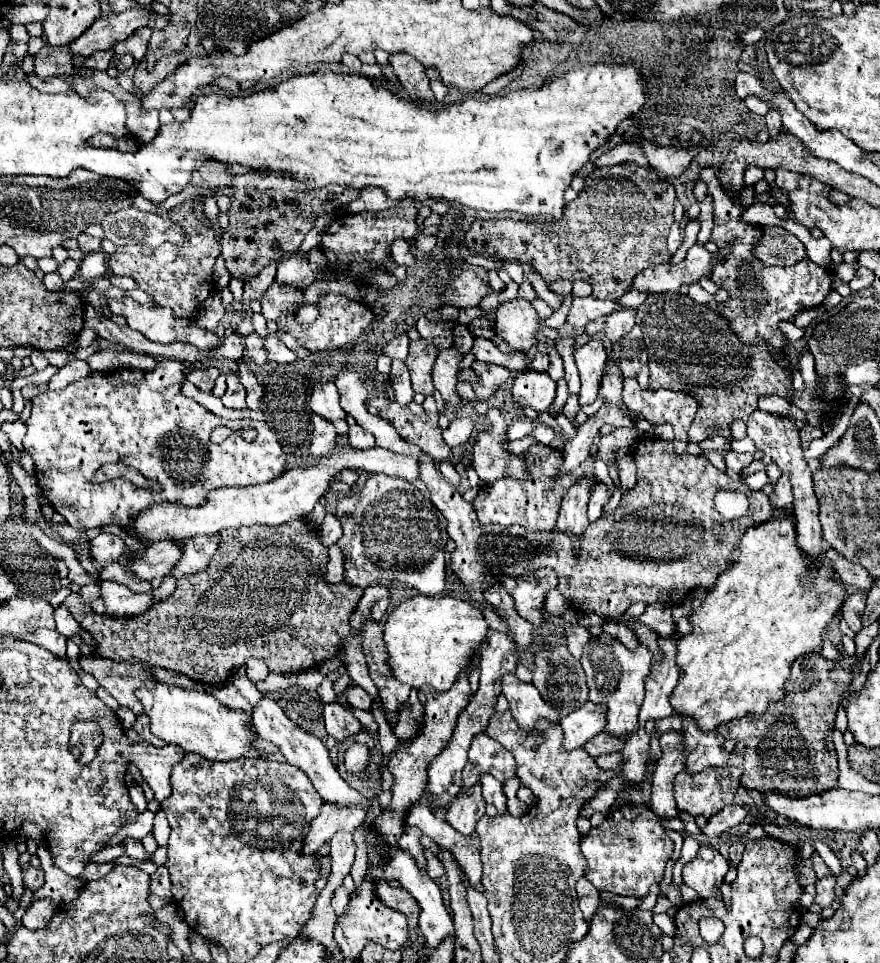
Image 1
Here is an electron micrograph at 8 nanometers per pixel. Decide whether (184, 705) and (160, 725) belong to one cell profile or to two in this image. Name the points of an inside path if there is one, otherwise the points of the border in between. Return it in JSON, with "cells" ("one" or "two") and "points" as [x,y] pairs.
{"cells":"one","points":[[174,716]]}

